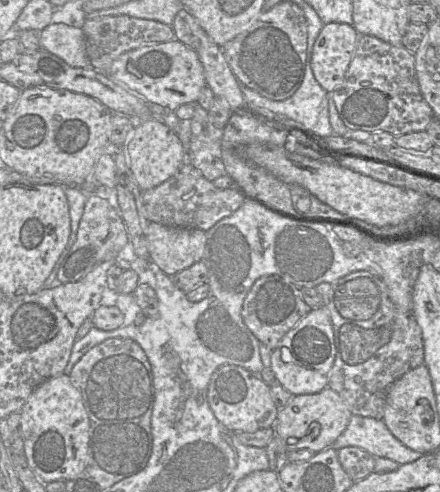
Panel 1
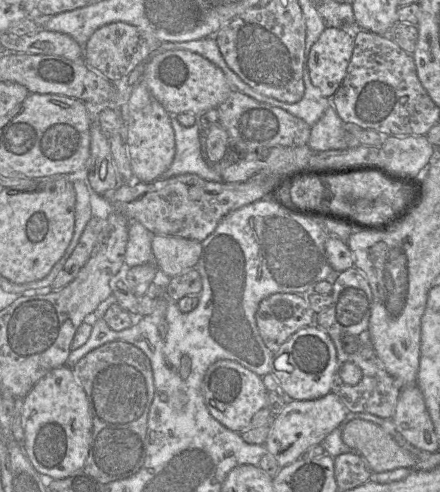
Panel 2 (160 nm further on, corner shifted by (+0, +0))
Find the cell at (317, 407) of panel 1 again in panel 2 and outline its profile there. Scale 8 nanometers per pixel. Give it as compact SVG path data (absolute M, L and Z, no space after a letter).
M332 392L313 400L286 400L283 410L274 418L273 426L264 444L267 453L271 454L280 467L284 467L301 458L310 447L322 441L346 417L347 409Z

